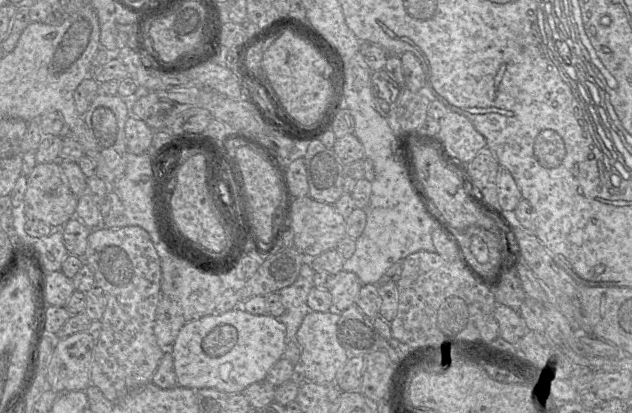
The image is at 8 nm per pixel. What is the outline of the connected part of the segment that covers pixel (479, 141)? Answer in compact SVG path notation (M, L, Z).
M448 112L439 121L438 136L458 159L469 163L486 147L485 138L475 129L470 120L460 114Z

